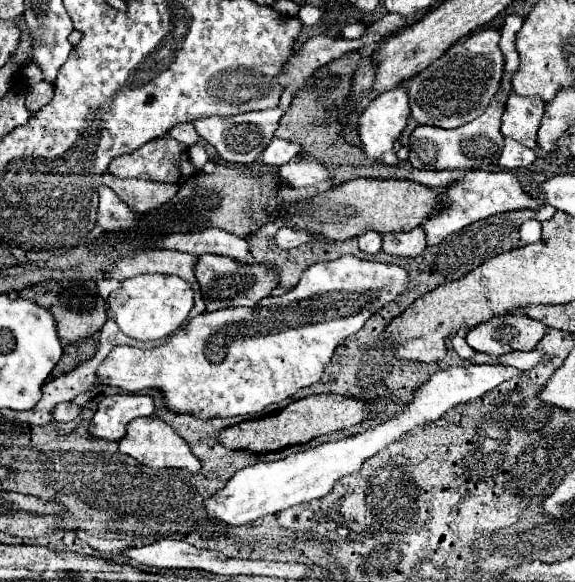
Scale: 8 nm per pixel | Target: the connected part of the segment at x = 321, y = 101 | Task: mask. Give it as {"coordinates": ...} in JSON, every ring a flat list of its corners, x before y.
{"coordinates":[[353,51,349,55,343,55,341,59,335,59,327,65,323,65,321,69,317,69,315,75,309,79,309,83,295,95,289,111,281,117,281,123,277,127,275,137,297,141,303,151,311,153,325,167,331,169,331,173,333,173,331,183,335,183,335,185,351,181,351,179,361,179,361,177,369,177,369,179,409,179,409,173,413,169,409,161,399,161,397,165,373,163,367,157,363,157,361,149,349,145,343,139,341,119,335,117,331,123,325,123,331,109,335,109,335,105,341,105,345,101,345,97,349,93,349,87,351,87,351,75,355,73,355,67,359,65,361,57,363,57,361,51]]}

